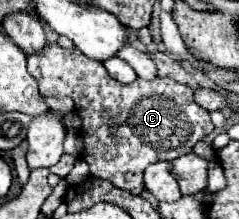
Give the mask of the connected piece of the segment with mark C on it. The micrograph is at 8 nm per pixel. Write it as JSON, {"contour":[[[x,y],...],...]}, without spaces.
{"contour":[[[48,44],[40,54],[28,56],[28,72],[36,78],[42,96],[70,96],[74,100],[74,112],[80,116],[82,124],[78,134],[84,140],[82,148],[82,160],[90,166],[90,174],[94,178],[110,180],[114,186],[128,190],[130,194],[142,194],[146,186],[142,184],[144,170],[158,162],[158,160],[176,160],[178,156],[184,156],[192,152],[192,148],[206,138],[214,124],[210,122],[208,110],[200,108],[194,102],[192,90],[184,84],[178,84],[170,78],[156,78],[156,80],[134,80],[132,84],[122,84],[106,72],[102,62],[94,62],[82,52],[64,50],[58,44]]]}

